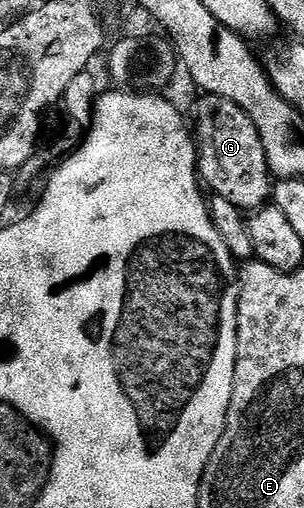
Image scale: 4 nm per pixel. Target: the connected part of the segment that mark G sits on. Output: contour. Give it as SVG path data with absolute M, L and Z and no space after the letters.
M207 94L199 98L201 100L193 106L193 117L191 116L194 121L199 179L212 196L226 198L226 201L232 202L241 210L259 210L265 207L272 194L274 177L268 170L266 150L254 122L246 114L246 110L230 102L230 98Z

